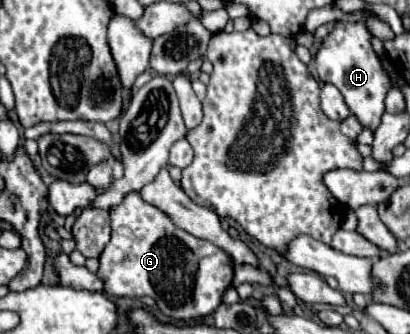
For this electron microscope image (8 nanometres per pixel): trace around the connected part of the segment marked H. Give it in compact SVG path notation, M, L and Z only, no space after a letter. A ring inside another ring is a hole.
M337 22L335 30L323 38L323 46L317 52L315 62L317 62L319 78L323 82L335 84L341 90L351 114L357 116L361 126L375 130L379 126L381 114L385 112L383 100L391 88L391 80L385 74L385 70L381 68L381 60L373 52L369 38L371 38L371 34L365 28L365 24L361 24L361 22L355 22L355 24Z

